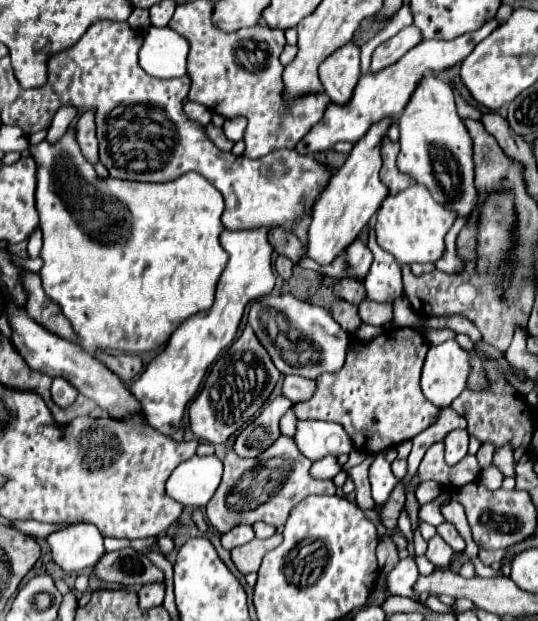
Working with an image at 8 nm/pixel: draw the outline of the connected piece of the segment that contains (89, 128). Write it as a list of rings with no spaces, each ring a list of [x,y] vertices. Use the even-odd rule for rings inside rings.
[[[94,109],[80,115],[78,123],[78,145],[90,163],[98,163],[98,139],[96,139],[96,123],[94,123]]]

